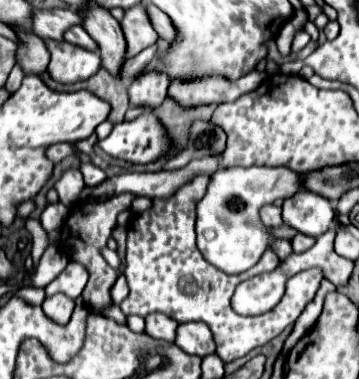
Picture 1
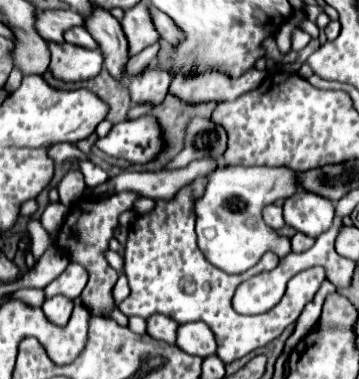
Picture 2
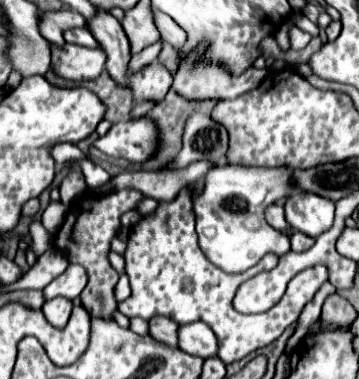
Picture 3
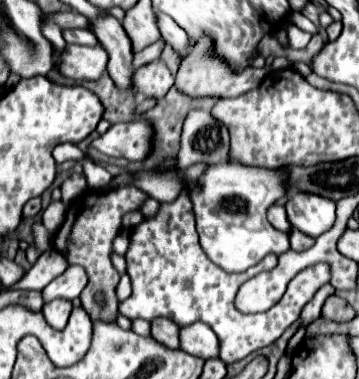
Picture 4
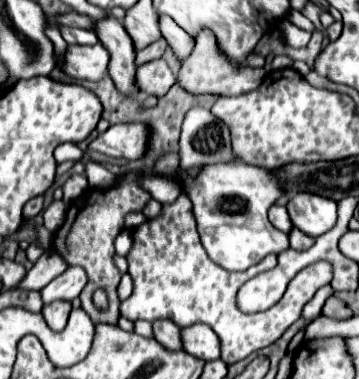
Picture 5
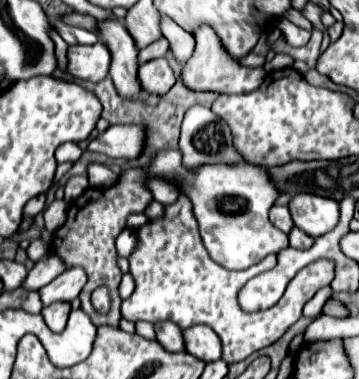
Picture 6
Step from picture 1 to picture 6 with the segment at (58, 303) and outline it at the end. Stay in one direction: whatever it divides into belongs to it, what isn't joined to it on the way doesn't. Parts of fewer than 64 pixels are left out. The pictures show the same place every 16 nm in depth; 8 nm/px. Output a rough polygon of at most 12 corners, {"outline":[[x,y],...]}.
{"outline":[[70,304],[42,308],[42,318],[52,332],[62,332]]}

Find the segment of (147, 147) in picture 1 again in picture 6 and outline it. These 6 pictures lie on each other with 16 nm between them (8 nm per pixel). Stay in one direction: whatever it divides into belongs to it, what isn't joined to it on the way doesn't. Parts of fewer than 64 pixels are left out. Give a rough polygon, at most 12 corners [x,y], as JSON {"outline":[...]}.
{"outline":[[108,126],[88,152],[136,158],[142,152],[142,126]]}

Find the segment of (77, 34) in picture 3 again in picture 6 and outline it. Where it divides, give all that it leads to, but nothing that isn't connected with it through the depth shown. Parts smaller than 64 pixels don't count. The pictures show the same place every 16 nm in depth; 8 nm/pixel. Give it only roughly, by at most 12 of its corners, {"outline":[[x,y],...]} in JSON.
{"outline":[[60,18],[54,26],[68,46],[96,44],[94,32],[70,26]]}

